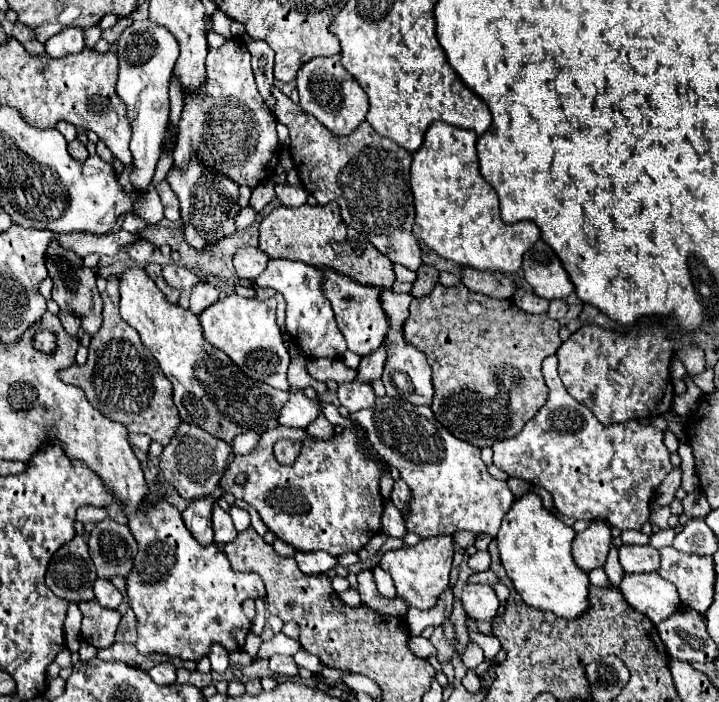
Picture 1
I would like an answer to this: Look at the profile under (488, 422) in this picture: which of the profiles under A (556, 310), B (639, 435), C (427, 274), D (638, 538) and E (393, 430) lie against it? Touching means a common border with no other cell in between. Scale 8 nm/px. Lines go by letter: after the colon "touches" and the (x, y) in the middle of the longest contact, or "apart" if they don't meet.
A: touches (551, 318)
B: touches (539, 408)
C: touches (428, 293)
D: apart
E: touches (451, 432)

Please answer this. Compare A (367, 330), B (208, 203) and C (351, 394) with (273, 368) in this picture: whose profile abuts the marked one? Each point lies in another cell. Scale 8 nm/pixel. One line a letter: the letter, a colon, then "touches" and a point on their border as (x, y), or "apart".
A: apart
B: apart
C: apart

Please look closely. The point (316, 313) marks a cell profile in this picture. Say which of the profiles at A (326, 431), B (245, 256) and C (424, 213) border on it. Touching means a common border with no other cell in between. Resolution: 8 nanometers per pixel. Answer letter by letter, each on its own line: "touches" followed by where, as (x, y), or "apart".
A: apart
B: touches (262, 271)
C: apart

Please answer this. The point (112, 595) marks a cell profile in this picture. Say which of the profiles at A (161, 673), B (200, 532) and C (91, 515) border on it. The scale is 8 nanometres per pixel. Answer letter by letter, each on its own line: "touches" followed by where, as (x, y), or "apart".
A: apart
B: apart
C: apart

